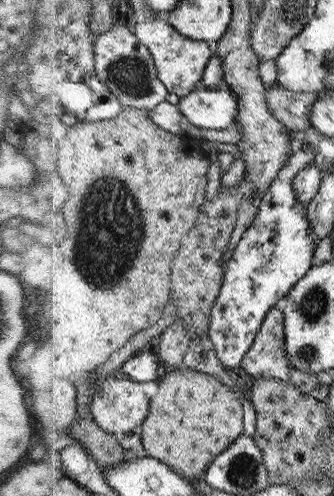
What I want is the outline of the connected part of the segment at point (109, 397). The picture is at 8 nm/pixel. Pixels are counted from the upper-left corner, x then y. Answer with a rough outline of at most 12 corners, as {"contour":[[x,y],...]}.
{"contour":[[104,379],[90,412],[119,437],[150,416],[141,382]]}

